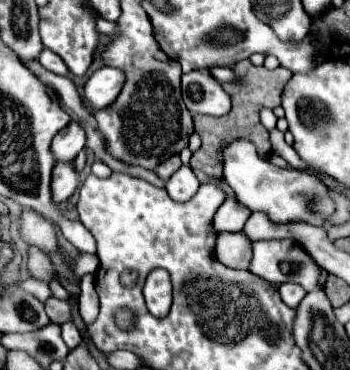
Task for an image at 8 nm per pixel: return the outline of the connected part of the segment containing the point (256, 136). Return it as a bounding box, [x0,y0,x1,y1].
[190,60,292,178]

